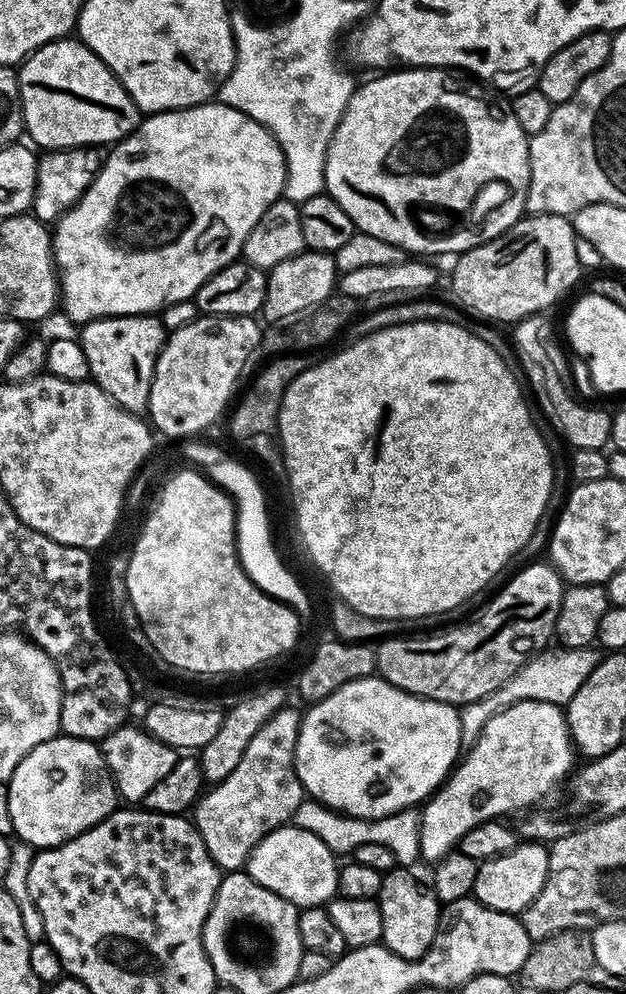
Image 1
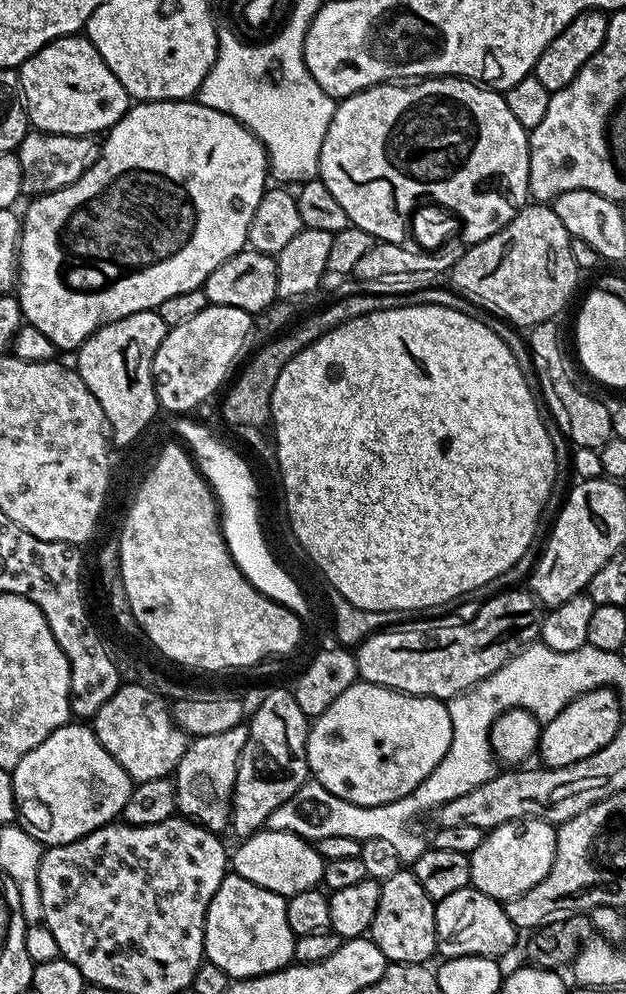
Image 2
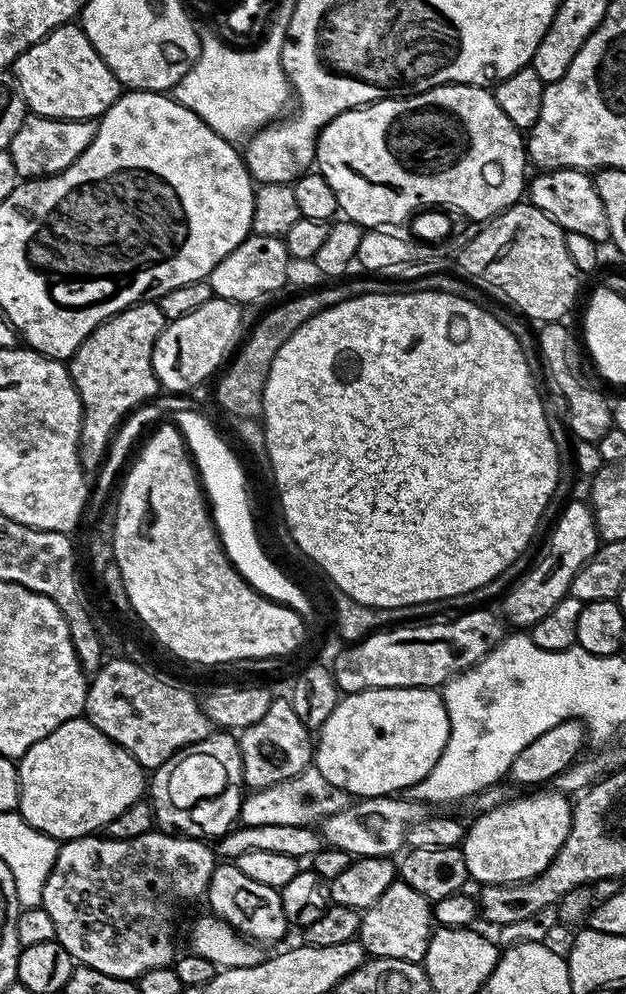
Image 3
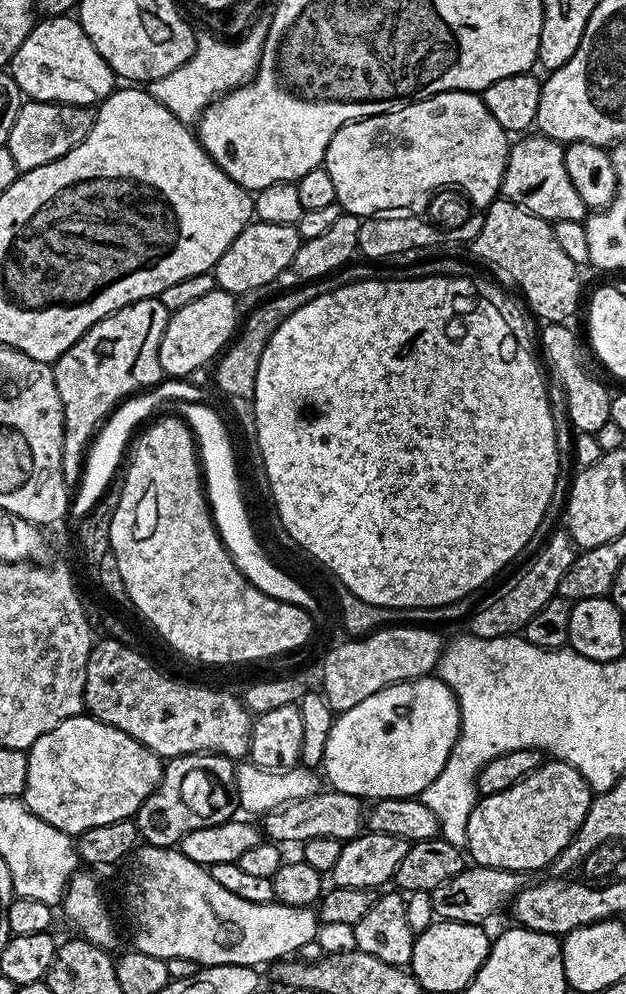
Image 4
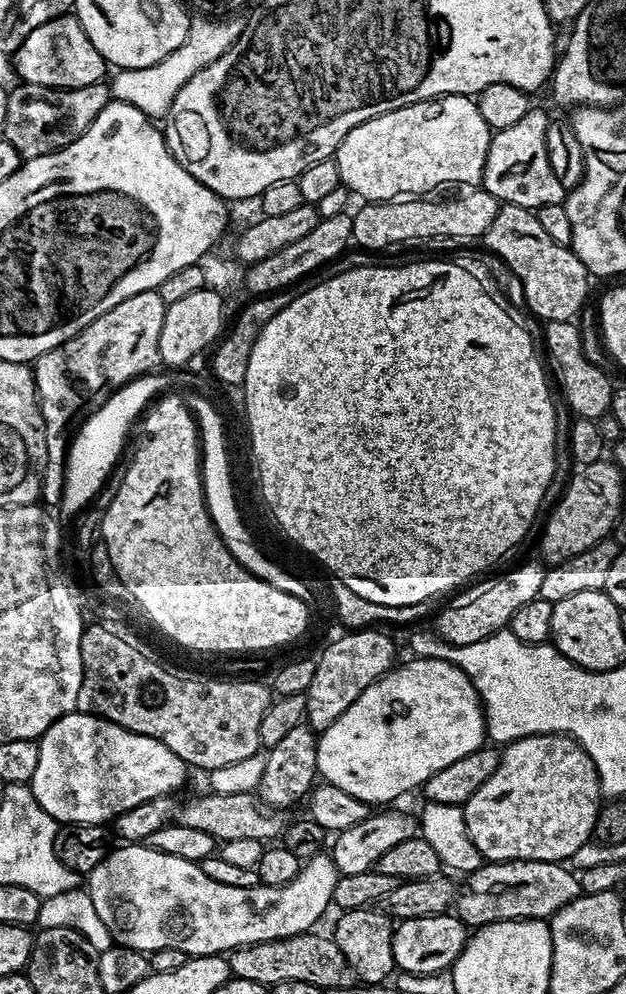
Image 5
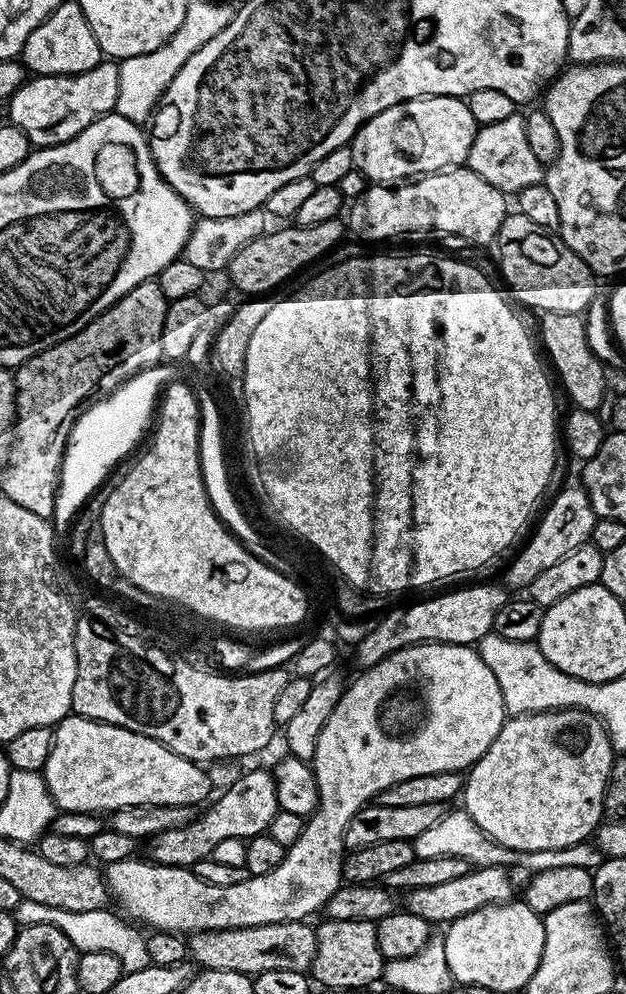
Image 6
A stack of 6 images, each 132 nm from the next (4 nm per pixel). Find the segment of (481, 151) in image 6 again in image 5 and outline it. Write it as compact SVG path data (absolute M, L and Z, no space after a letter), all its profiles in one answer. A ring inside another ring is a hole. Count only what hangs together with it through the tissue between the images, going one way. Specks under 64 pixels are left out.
M529 107L527 114L514 126L495 129L490 150L486 154L483 191L489 192L501 204L513 204L523 208L537 209L547 204L563 204L566 190L554 170L550 170L550 158L546 154L546 130L550 123L542 109Z

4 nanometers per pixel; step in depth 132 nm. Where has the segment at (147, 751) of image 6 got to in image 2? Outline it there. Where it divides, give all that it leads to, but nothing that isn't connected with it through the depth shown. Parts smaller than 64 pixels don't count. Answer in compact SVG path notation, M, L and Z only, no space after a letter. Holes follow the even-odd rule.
M83 723L63 724L50 734L50 738L46 738L46 742L30 750L30 754L23 756L11 769L18 824L43 846L69 844L113 823L123 813L126 798L130 798L134 787L134 781L128 777L126 770L122 770L122 766L118 766L118 762L106 754L102 742L98 742L91 727L84 725L83 728L80 724Z

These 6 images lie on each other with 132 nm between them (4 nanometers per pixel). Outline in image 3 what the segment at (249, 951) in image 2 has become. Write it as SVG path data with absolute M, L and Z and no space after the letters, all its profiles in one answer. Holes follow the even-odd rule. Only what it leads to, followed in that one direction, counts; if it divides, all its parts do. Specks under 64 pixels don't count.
M235 862L217 863L208 883L207 900L212 907L209 909L215 915L235 928L241 936L247 936L253 942L267 946L271 940L280 940L290 932L286 914L282 914L279 891L270 886L262 886L262 882L254 882L247 874L242 874L242 870L238 870Z

